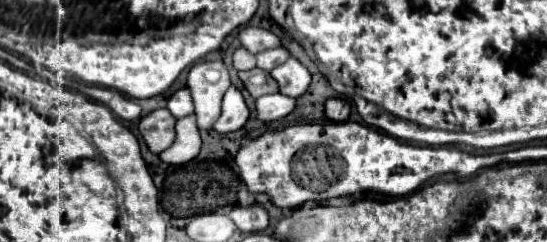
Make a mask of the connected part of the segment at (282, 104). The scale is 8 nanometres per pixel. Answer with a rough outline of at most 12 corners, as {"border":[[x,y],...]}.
{"border":[[266,94],[256,100],[256,116],[274,122],[290,114],[296,98]]}

